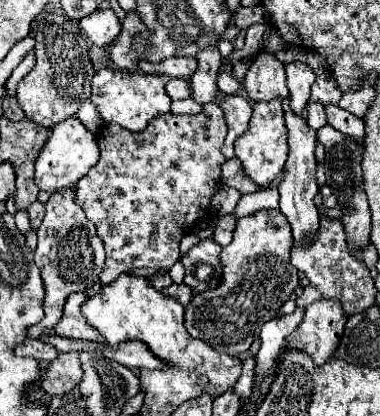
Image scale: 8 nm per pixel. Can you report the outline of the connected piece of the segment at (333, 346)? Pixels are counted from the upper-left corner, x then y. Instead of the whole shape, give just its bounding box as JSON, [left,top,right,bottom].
[286,299,348,365]

